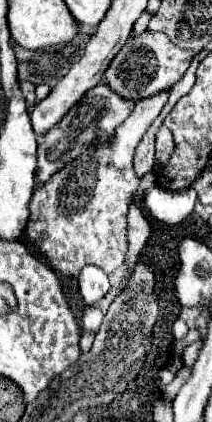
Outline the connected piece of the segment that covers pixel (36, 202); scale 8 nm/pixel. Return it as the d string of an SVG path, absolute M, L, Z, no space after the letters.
M156 94L154 98L146 98L142 102L136 102L132 114L114 130L114 136L104 142L96 140L90 148L86 148L78 158L74 158L70 164L66 164L62 170L58 170L50 180L42 186L38 186L30 200L30 218L26 224L26 240L38 248L38 256L46 258L50 268L64 278L76 280L84 266L92 264L102 268L106 274L112 274L116 268L122 266L128 242L126 242L126 214L132 198L136 196L142 180L132 170L132 156L142 140L144 132L152 124L152 120L160 114L162 106L168 100L166 94Z

